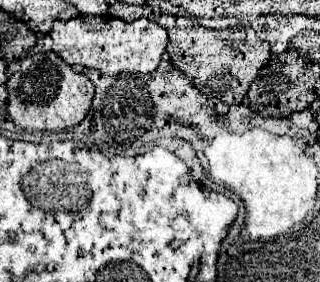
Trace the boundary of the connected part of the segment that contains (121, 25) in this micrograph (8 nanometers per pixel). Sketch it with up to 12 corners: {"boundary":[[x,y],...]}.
{"boundary":[[55,20],[53,52],[103,74],[153,72],[169,44],[151,20]]}

